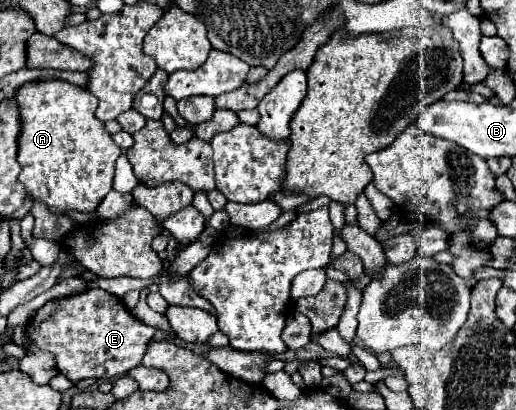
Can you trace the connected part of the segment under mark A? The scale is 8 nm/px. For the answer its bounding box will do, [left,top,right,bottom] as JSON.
[16,79,120,213]

